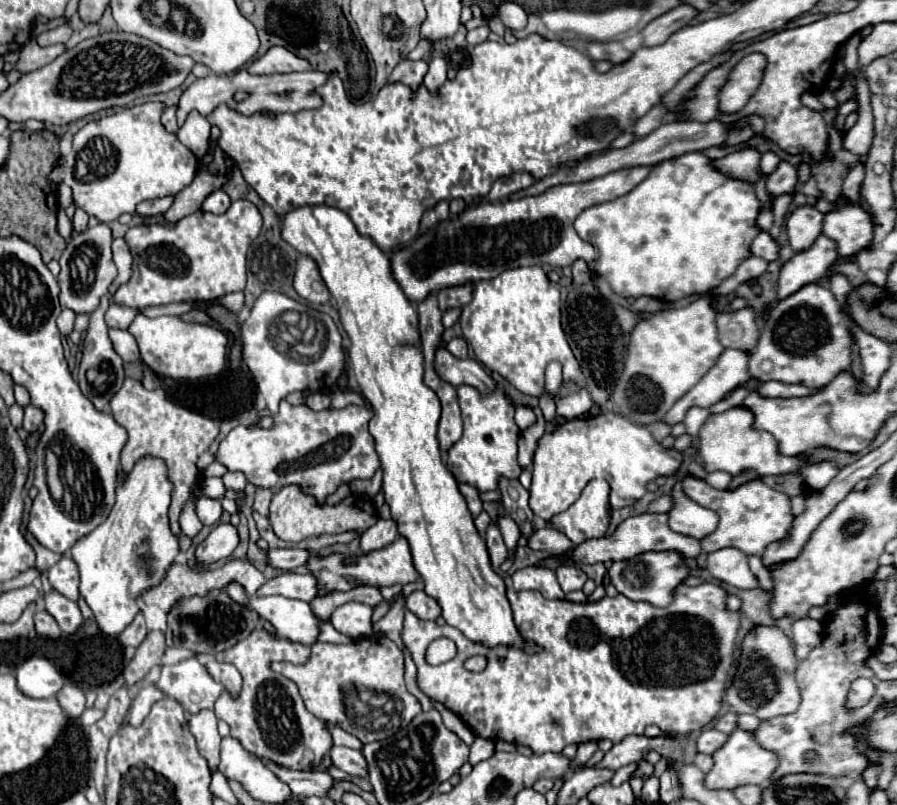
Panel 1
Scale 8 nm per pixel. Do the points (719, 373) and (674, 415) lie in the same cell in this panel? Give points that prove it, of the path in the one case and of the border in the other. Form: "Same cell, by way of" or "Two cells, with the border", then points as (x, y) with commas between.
Same cell, by way of (699, 392)

